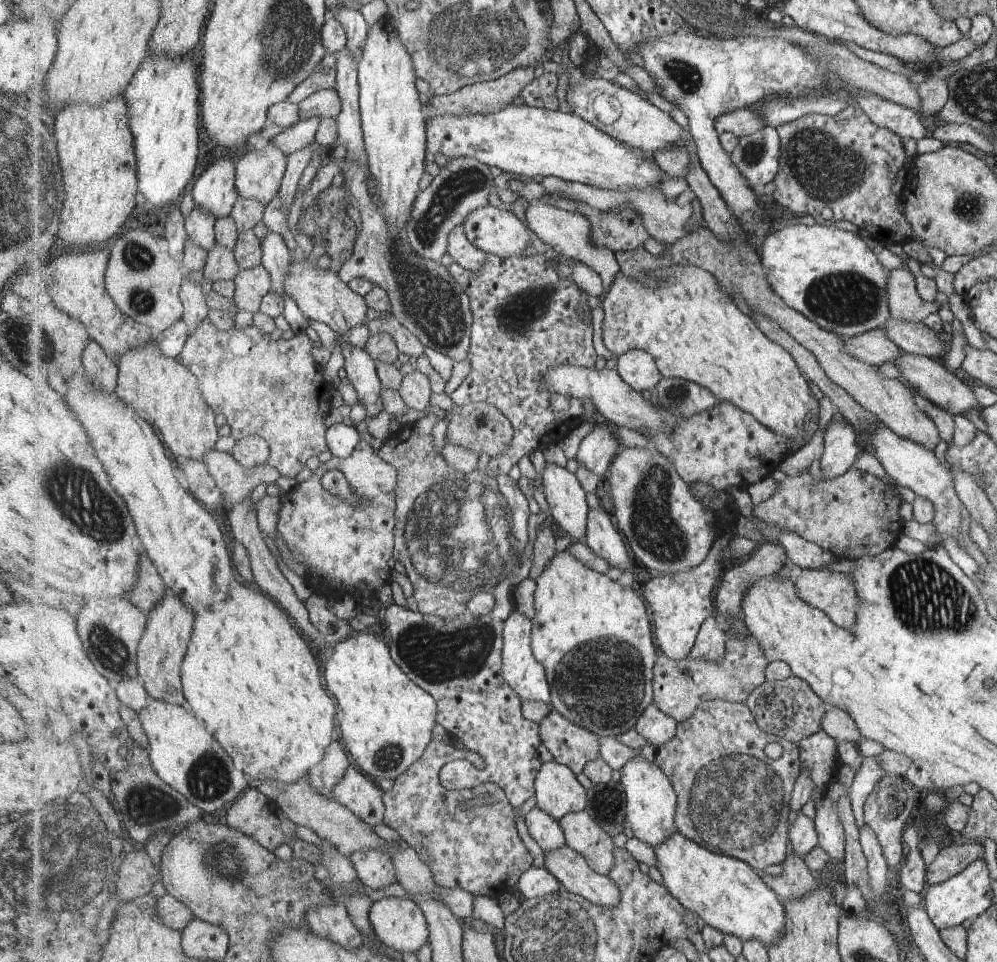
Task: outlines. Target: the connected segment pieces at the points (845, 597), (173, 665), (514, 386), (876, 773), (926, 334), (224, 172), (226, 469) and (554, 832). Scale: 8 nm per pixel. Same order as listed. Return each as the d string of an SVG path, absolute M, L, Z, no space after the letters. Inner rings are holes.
M804 569L803 574L796 580L800 597L815 608L824 610L835 624L853 631L860 609L860 596L856 587L855 577L851 572L833 572L828 569Z
M167 588L165 596L147 615L149 621L138 646L139 678L145 683L151 699L191 709L184 693L182 666L194 632L196 612L175 591Z
M488 253L488 260L481 270L472 271L453 262L450 267L452 275L465 287L470 296L470 308L474 316L472 326L472 347L469 360L472 362L471 374L461 386L451 394L457 406L471 403L491 403L498 406L503 414L510 418L515 430L515 438L487 462L485 473L495 480L500 474L507 474L511 466L519 464L523 456L541 451L551 443L560 443L573 428L585 422L587 410L583 400L577 397L563 396L546 389L541 380L554 367L573 365L593 369L599 355L593 346L593 326L585 322L585 310L581 304L580 286L574 281L571 260L561 253L549 257L543 254L523 257L503 258Z
M872 756L862 759L862 764L855 772L855 778L853 778L851 788L849 788L849 792L851 792L849 797L851 804L853 804L853 810L855 810L854 815L859 828L866 823L864 806L867 798L871 796L879 780L885 776L884 770L879 766L876 758L877 756Z
M889 317L881 326L902 352L942 360L947 344L937 339L936 333L923 323L910 323Z
M231 153L217 156L216 161L200 174L192 188L195 206L212 212L216 218L232 214L235 203L240 197L238 186L236 185L236 163L237 159Z
M210 450L205 456L218 487L223 491L227 512L250 496L261 483L273 484L281 475L269 464L245 468L232 454Z
M534 806L525 815L525 824L530 836L544 852L561 849L566 845L566 834L560 821L542 808Z

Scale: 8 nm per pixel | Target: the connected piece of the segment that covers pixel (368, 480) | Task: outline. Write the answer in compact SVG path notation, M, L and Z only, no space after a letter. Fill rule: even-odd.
M361 439L355 452L346 459L331 458L329 464L321 464L313 472L309 480L298 483L289 492L286 492L280 499L282 507L280 510L280 519L278 520L278 531L287 544L293 559L305 567L307 577L313 577L323 580L335 589L335 586L341 582L342 587L336 589L340 596L343 594L358 593L361 584L366 583L367 589L372 597L381 586L389 584L391 580L391 566L389 560L394 558L396 549L396 508L397 489L398 489L398 468L395 468L390 462L383 460L378 452L373 450L373 446L366 439ZM329 470L341 470L351 486L352 491L360 499L360 503L353 506L339 496L334 496L323 488L321 478Z

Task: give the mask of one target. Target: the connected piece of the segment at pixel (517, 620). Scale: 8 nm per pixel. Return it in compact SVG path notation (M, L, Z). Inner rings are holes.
M515 610L504 626L504 649L502 650L503 674L506 681L525 699L543 701L551 706L551 685L546 675L546 668L535 656L532 649L532 634L534 622L523 613Z

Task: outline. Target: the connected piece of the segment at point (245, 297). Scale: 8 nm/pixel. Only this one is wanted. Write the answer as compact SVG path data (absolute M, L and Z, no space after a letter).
M264 264L241 270L234 281L236 282L236 296L233 299L239 309L259 311L263 297L272 290L272 276Z

